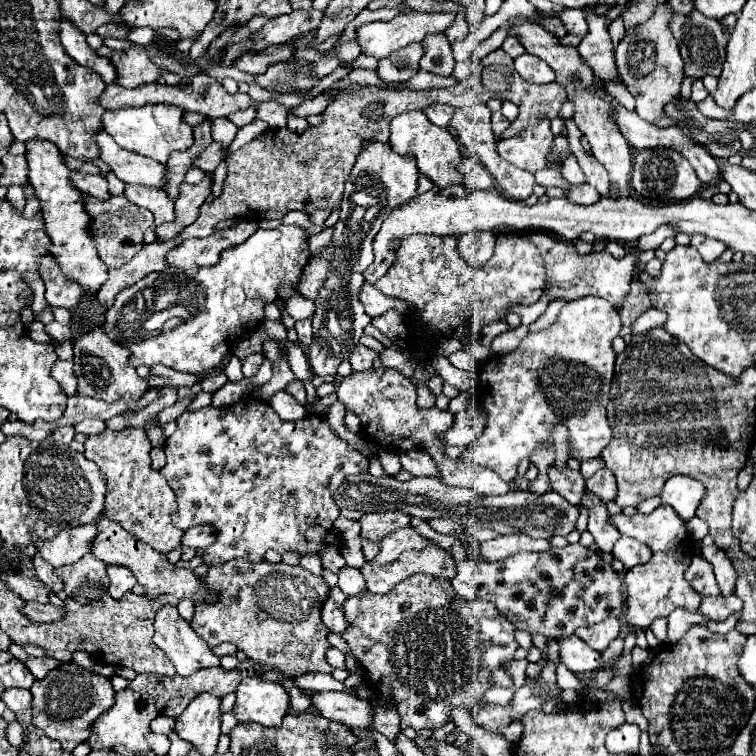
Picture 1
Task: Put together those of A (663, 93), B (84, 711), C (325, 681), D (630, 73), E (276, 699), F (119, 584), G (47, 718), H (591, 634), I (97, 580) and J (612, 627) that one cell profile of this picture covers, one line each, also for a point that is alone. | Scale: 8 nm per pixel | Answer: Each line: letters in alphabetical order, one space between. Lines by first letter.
A D
B G
C
E
F
H J
I

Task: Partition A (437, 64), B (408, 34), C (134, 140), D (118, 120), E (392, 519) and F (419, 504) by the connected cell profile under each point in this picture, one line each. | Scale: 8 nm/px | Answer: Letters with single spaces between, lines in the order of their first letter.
A
B
C D
E
F

